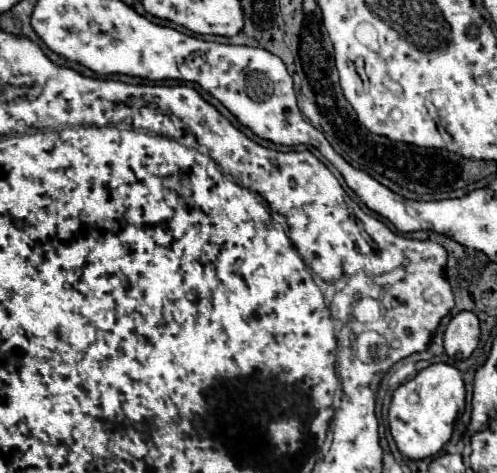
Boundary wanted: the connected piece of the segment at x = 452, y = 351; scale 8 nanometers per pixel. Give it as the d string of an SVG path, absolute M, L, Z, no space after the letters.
M458 312L444 332L444 350L452 360L466 360L476 350L478 340L480 324L476 314Z

